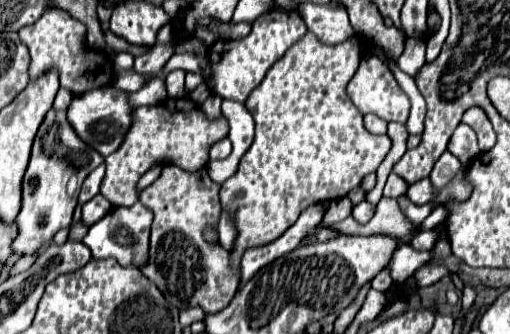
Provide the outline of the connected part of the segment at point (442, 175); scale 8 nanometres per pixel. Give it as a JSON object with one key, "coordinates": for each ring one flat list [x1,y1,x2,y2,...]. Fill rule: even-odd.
{"coordinates":[[445,152,437,162,435,162,435,166,433,166,433,172,431,172,431,182,433,182,433,186,435,188,441,188,441,186,445,186,457,172,462,168,462,163,455,158,455,156,451,156,449,152]]}

